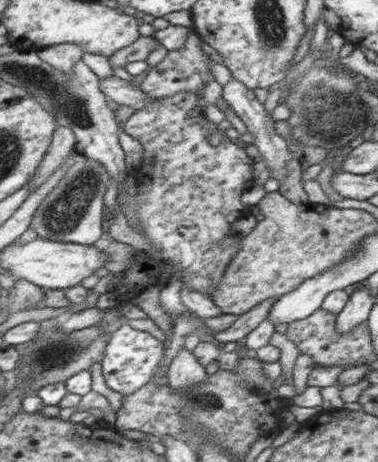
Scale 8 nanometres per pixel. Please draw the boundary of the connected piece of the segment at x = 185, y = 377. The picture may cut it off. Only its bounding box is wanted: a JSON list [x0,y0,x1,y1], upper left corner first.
[168,349,208,393]

